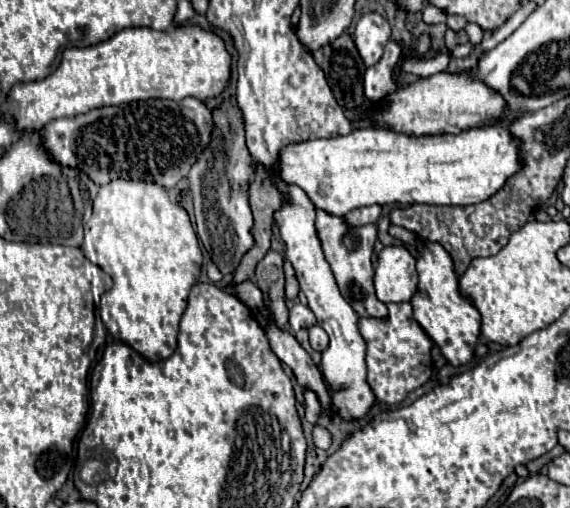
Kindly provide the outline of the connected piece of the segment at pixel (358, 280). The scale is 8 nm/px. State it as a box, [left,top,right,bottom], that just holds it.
[315,209,387,319]

